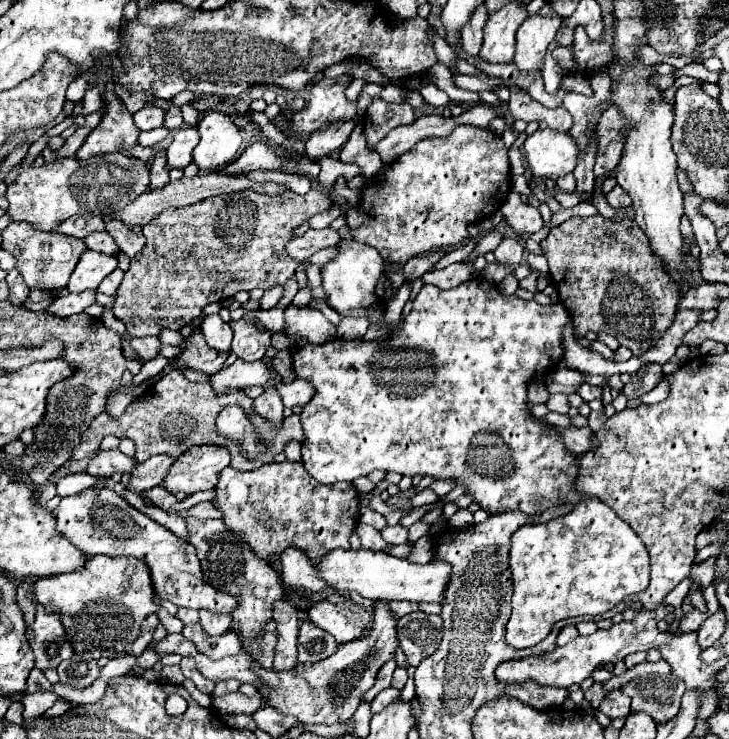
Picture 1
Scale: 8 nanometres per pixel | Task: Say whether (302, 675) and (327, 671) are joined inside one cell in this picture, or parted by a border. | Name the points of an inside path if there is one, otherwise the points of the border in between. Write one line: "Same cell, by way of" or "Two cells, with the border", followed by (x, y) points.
Same cell, by way of (310, 677), (322, 680)

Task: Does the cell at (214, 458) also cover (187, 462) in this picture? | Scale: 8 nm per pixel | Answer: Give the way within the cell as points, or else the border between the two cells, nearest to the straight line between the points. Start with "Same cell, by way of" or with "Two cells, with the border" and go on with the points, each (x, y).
Same cell, by way of (193, 461)

